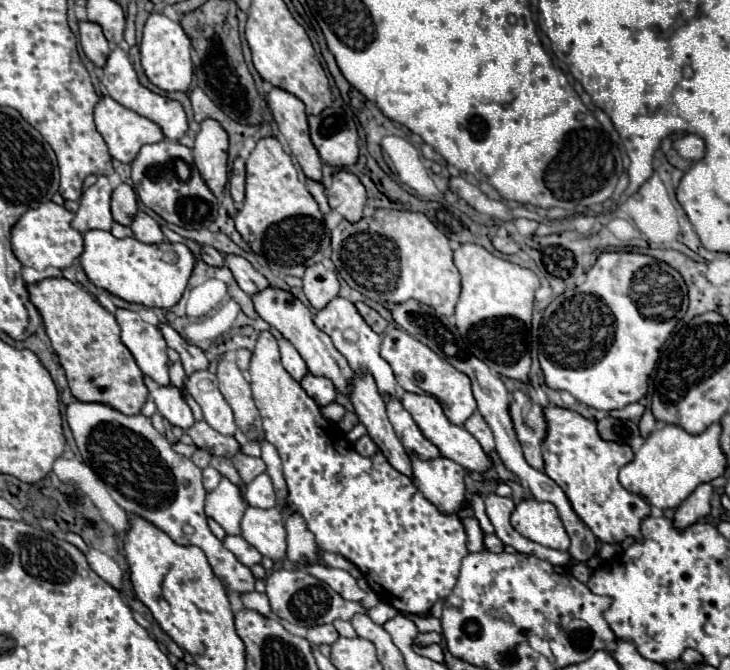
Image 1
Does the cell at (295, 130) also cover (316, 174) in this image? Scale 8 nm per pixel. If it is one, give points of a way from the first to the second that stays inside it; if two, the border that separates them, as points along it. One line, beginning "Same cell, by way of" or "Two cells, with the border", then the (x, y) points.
Same cell, by way of (305, 152)

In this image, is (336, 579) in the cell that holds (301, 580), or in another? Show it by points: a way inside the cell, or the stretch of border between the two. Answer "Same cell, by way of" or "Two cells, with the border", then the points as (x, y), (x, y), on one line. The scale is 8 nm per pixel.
Two cells, with the border (305, 569), (312, 576), (318, 578), (318, 580), (328, 584), (344, 600), (362, 601), (362, 604), (369, 609)

